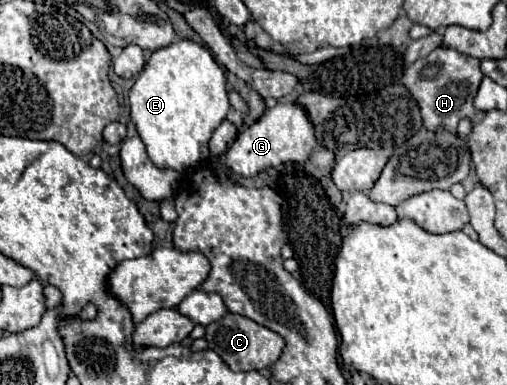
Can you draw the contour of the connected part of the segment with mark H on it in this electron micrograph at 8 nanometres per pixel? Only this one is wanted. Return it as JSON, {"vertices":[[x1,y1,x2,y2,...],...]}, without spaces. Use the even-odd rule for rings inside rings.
{"vertices":[[437,47,427,57,419,59,417,63,409,65,403,75,403,85,411,91,411,95,417,99,421,107,421,117,427,129,447,129,455,131,459,119,475,117,473,99,477,95,477,89,481,85,483,73,479,69,479,59,461,55,449,47]]}

